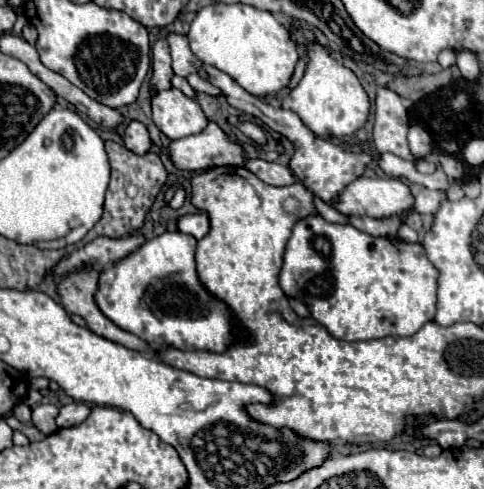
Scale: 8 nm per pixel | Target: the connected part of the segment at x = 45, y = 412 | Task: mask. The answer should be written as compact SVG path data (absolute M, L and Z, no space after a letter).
M39 405L39 431L41 433L49 435L49 433L57 431L55 415L57 415L57 407L55 405Z

